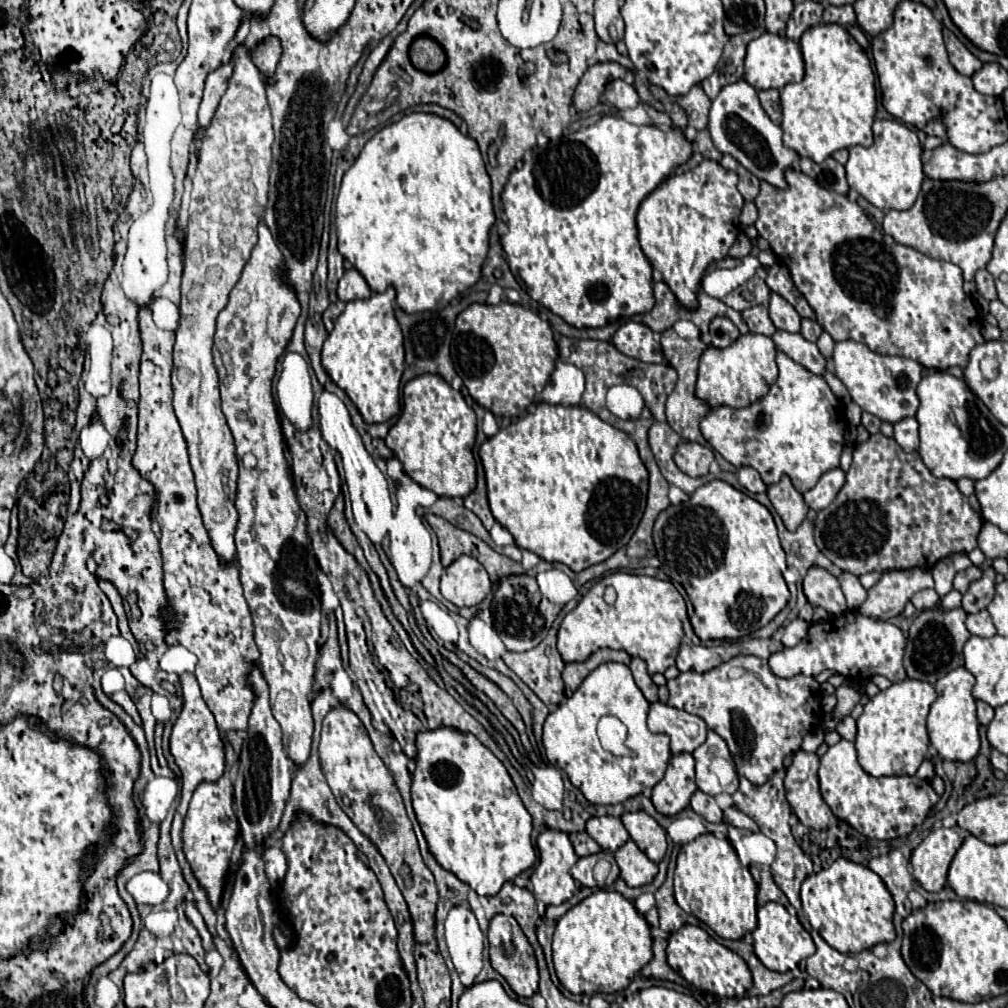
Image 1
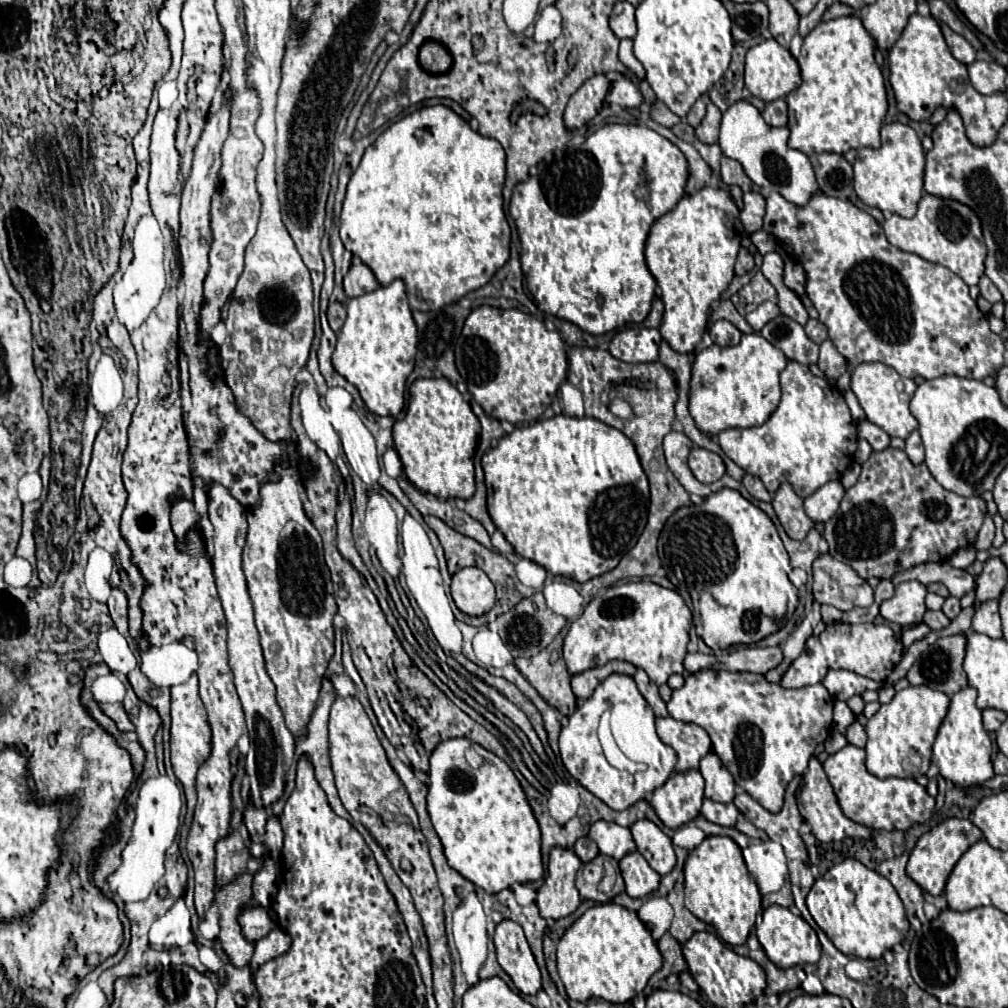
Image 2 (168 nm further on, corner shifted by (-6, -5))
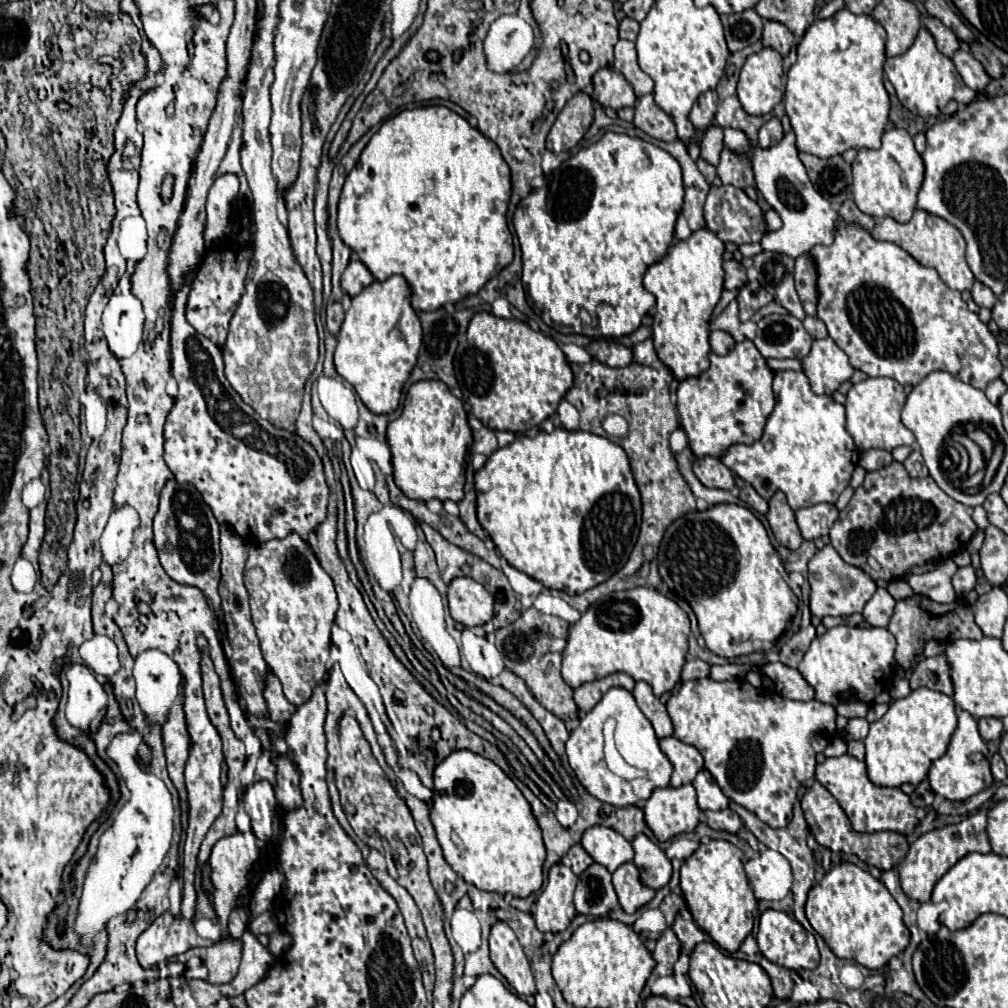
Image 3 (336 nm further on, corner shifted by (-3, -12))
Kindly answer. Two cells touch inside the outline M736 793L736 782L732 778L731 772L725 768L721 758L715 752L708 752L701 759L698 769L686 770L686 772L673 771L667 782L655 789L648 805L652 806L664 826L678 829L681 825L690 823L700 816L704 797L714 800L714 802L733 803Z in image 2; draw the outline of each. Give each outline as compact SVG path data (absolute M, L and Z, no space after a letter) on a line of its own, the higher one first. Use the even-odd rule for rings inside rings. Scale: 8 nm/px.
M708 752L701 759L698 770L704 778L704 797L714 802L733 803L736 782L715 752Z
M692 769L686 770L686 772L673 771L667 782L655 789L648 805L652 806L664 826L678 829L681 825L690 823L697 816L700 816L703 800L704 778L698 769Z

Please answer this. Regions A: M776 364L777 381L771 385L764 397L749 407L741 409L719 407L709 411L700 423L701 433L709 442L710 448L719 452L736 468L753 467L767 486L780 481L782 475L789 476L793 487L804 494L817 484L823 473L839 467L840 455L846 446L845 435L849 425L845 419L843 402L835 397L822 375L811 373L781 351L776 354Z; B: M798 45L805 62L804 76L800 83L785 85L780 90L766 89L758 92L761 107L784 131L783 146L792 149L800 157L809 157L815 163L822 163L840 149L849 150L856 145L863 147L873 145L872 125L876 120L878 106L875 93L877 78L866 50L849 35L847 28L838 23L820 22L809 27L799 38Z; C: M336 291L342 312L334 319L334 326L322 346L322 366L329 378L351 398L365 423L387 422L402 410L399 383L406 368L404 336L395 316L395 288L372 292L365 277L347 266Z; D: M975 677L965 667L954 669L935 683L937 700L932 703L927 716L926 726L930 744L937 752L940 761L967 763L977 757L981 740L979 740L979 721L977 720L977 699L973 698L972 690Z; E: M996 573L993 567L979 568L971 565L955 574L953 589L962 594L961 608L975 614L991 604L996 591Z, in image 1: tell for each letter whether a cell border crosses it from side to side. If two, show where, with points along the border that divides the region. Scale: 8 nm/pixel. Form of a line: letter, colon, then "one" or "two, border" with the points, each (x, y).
A: one
B: two, border (780, 90), (781, 107), (780, 123)
C: two, border (372, 294), (365, 298), (353, 298), (342, 304)
D: one
E: two, border (981, 568), (981, 574), (962, 594)

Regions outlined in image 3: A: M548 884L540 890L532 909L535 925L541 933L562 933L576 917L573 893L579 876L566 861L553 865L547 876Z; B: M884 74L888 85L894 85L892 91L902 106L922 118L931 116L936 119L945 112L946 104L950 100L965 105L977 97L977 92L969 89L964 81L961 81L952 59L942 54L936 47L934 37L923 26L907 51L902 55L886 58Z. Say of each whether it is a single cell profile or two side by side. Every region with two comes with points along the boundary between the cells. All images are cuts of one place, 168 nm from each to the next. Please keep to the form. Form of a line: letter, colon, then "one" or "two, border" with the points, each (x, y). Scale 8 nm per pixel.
A: one
B: one

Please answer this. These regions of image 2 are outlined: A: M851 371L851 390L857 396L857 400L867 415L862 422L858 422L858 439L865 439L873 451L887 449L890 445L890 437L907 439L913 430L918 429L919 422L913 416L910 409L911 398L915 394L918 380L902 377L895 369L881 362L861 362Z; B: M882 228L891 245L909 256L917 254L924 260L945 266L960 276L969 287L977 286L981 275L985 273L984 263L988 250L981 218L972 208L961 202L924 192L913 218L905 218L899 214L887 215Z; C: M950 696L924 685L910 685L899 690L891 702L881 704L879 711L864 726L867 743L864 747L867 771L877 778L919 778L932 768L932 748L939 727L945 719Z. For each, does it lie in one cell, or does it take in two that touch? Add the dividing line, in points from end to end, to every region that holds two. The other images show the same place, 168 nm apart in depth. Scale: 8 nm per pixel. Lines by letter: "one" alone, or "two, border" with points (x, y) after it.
A: two, border (866, 420), (877, 425), (889, 437)
B: one
C: one

